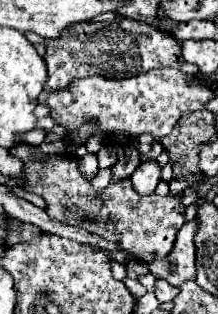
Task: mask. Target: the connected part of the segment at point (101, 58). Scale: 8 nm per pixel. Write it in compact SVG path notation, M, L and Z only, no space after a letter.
M120 19L112 23L74 23L74 27L66 27L66 31L62 31L62 39L46 39L44 45L44 61L48 67L46 91L66 89L70 81L78 77L102 75L106 79L124 79L146 73L154 67L188 67L188 73L198 73L198 67L186 65L180 55L180 43L174 37L148 23L132 19Z

